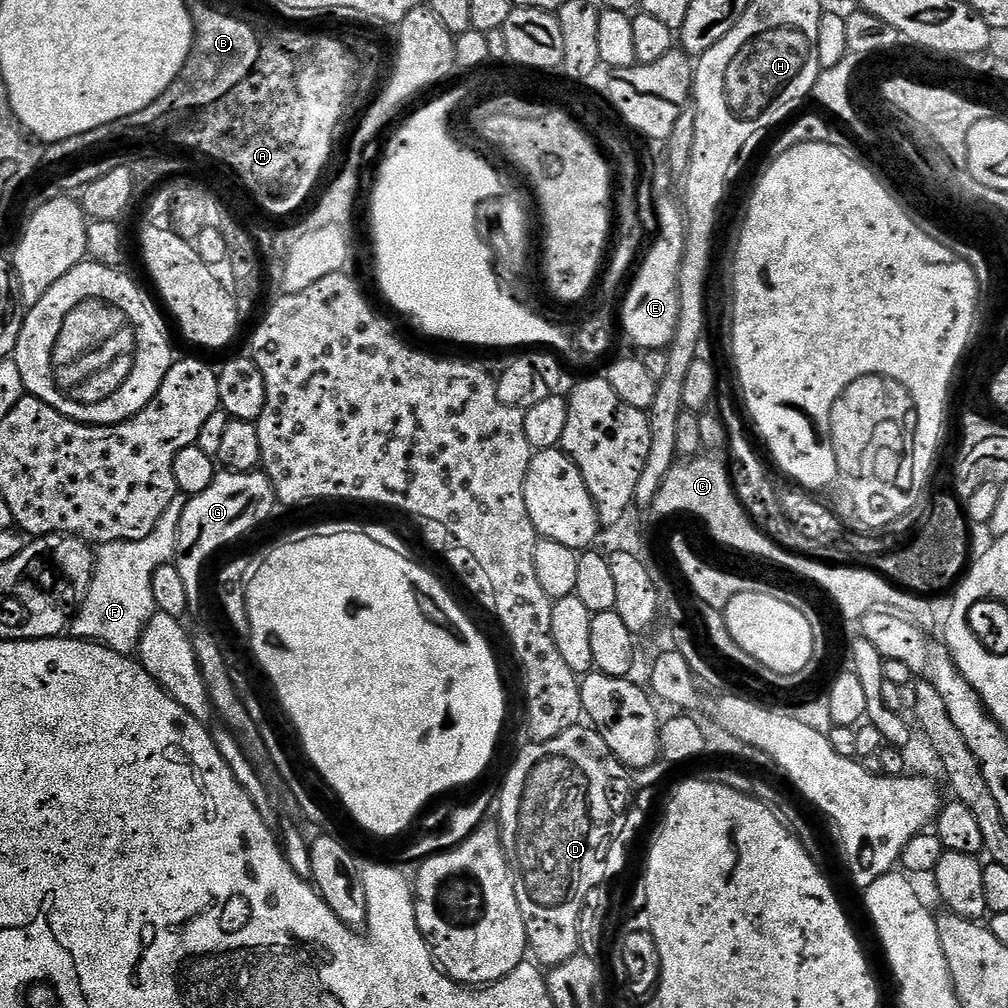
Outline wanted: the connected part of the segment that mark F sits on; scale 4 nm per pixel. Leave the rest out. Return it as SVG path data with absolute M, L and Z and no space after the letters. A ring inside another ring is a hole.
M177 491L174 502L166 506L166 514L158 518L158 526L154 526L146 538L119 540L95 549L90 590L70 621L70 632L75 639L91 640L125 654L137 651L145 626L157 612L154 570L175 561L176 535L189 499L185 492Z

